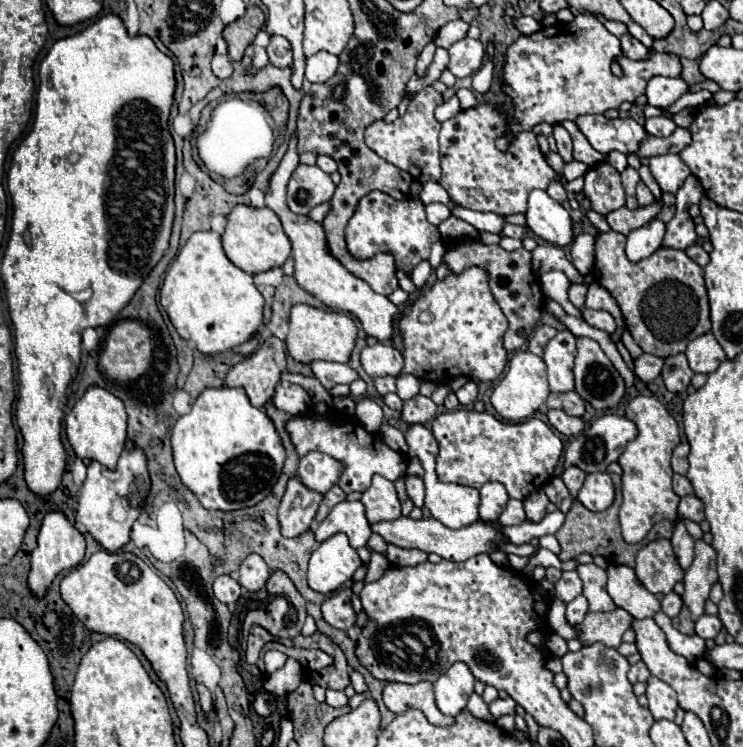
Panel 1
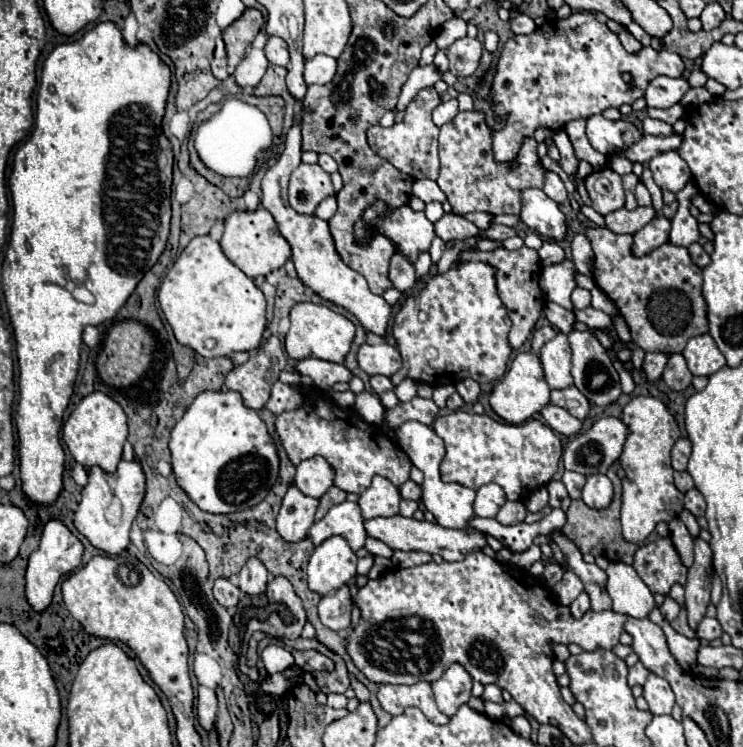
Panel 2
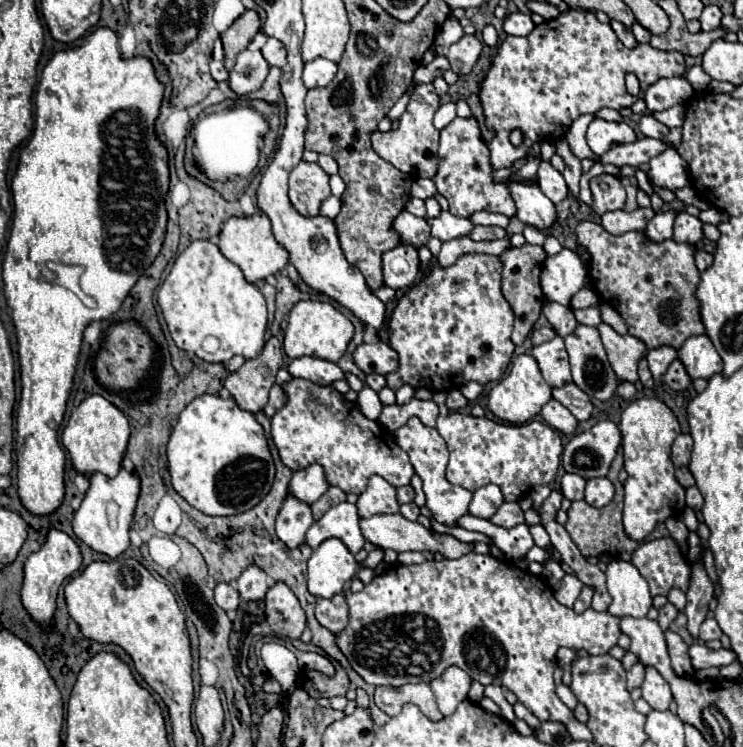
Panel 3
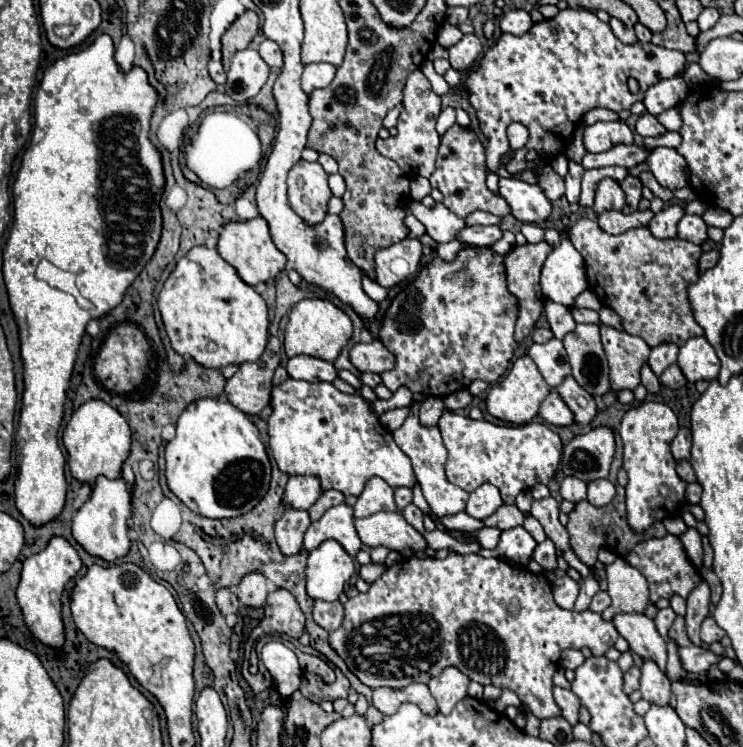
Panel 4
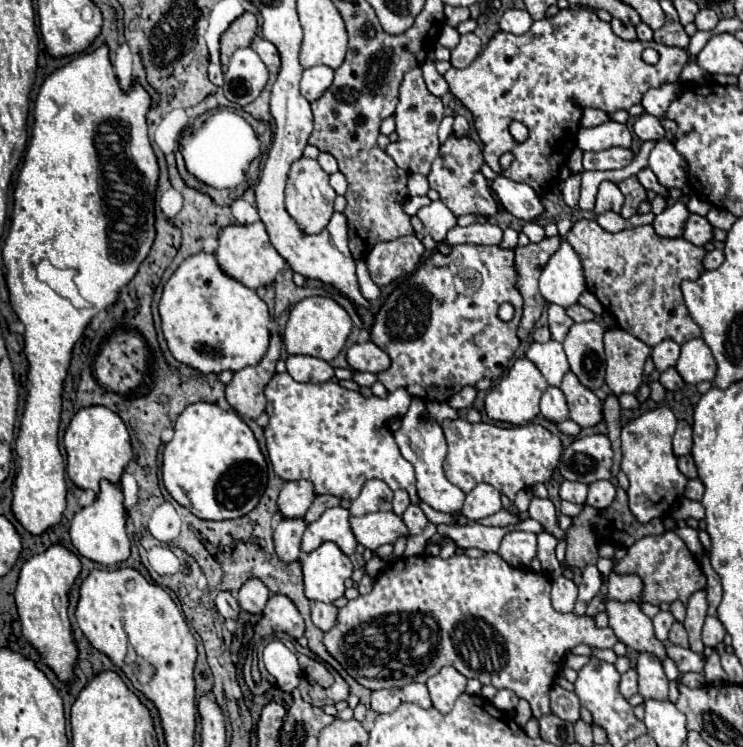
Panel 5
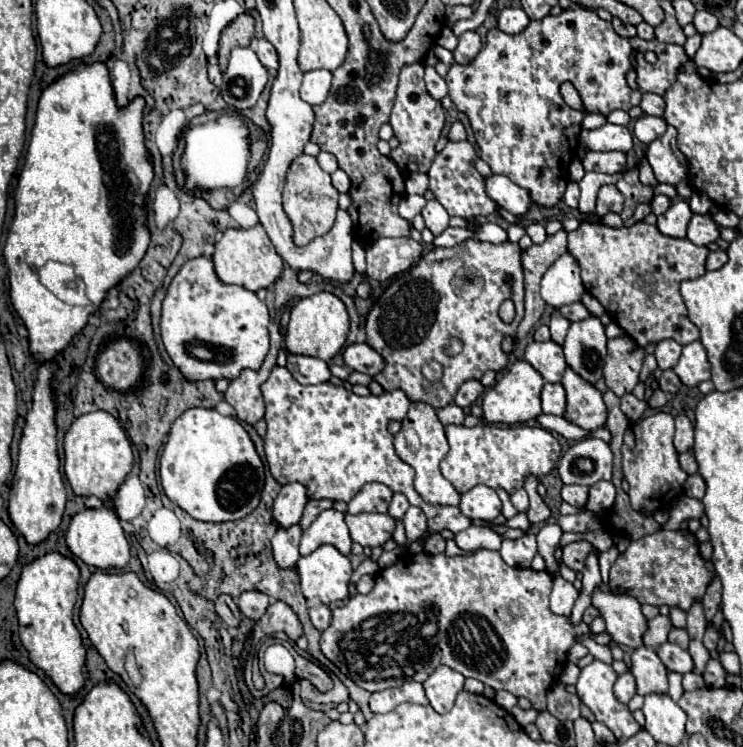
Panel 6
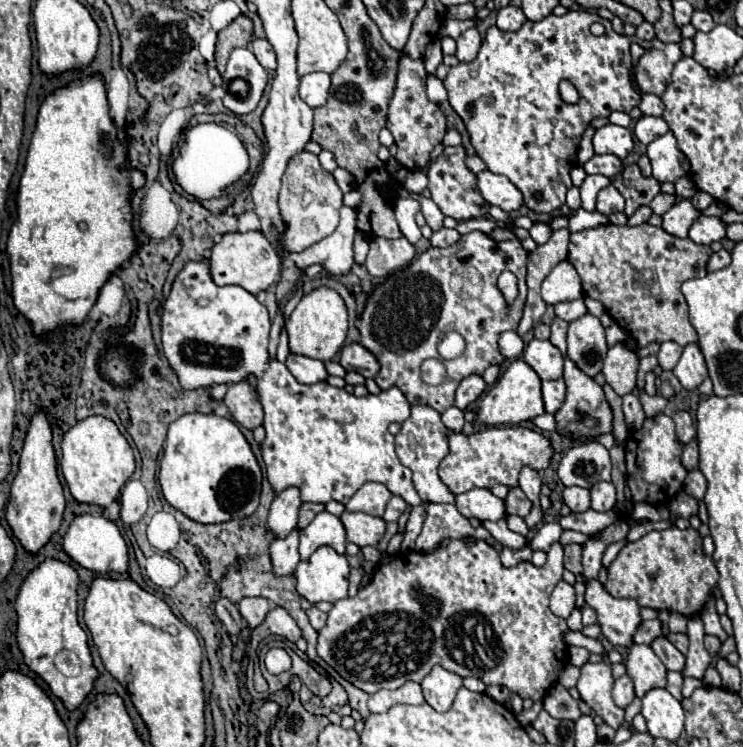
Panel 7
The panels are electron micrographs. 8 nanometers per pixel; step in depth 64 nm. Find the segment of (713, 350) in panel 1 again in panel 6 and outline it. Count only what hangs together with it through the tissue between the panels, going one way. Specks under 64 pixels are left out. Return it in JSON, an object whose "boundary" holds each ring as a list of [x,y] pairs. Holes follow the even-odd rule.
{"boundary":[[[700,340],[682,348],[682,356],[674,366],[674,372],[686,386],[698,386],[704,380],[710,380],[710,362]]]}

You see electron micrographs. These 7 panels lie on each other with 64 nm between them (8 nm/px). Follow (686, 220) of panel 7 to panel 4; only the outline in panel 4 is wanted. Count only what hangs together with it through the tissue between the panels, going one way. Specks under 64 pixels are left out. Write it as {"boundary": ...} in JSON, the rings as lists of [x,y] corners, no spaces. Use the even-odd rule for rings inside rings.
{"boundary":[[[668,206],[662,212],[654,214],[654,218],[648,224],[648,230],[654,238],[674,238],[676,236],[676,224],[684,216],[684,210],[680,206]]]}

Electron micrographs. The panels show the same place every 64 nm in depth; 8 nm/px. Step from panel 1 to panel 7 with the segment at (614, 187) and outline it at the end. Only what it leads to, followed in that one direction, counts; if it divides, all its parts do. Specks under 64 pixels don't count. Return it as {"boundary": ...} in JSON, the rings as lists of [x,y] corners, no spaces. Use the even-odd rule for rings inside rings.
{"boundary":[[[610,184],[606,188],[600,190],[598,194],[598,202],[596,202],[596,212],[600,214],[614,214],[614,212],[622,212],[624,210],[624,200],[622,200],[622,194]]]}

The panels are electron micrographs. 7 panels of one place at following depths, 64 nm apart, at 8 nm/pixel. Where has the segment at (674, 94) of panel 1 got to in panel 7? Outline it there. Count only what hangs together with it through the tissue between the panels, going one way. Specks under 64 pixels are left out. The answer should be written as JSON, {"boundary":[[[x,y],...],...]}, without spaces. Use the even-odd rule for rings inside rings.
{"boundary":[[[644,94],[642,102],[640,102],[640,110],[646,116],[662,116],[664,112],[664,104],[656,94]]]}

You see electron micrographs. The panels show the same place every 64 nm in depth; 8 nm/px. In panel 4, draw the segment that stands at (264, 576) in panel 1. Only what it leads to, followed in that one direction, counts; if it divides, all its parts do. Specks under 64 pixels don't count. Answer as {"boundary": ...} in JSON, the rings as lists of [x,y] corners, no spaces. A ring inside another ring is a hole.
{"boundary":[[[250,572],[246,574],[240,584],[236,584],[234,594],[238,596],[238,600],[246,606],[252,608],[260,608],[266,604],[266,596],[268,596],[268,584],[266,578],[260,572]]]}

